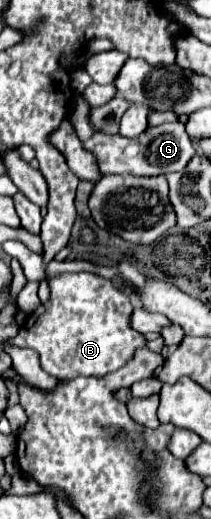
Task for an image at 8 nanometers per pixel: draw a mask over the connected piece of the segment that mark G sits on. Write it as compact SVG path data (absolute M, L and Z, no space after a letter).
M81 94L71 98L71 114L69 120L75 122L75 130L79 138L83 138L83 146L87 146L99 158L101 174L121 174L121 176L159 176L183 170L187 162L195 156L195 148L185 132L181 122L161 124L155 128L147 128L137 138L123 138L121 134L99 132L91 122L91 106Z

